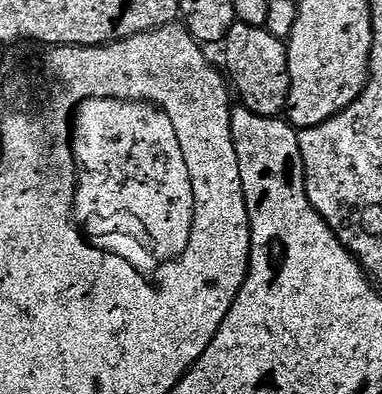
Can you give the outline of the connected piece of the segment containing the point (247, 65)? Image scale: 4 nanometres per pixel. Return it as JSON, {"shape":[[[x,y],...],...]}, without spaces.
{"shape":[[[237,22],[230,29],[227,39],[222,44],[224,59],[228,62],[227,74],[235,94],[240,94],[239,102],[248,107],[256,115],[279,116],[288,106],[290,93],[290,73],[288,72],[288,48],[285,40],[274,37],[263,27],[251,27]]]}

